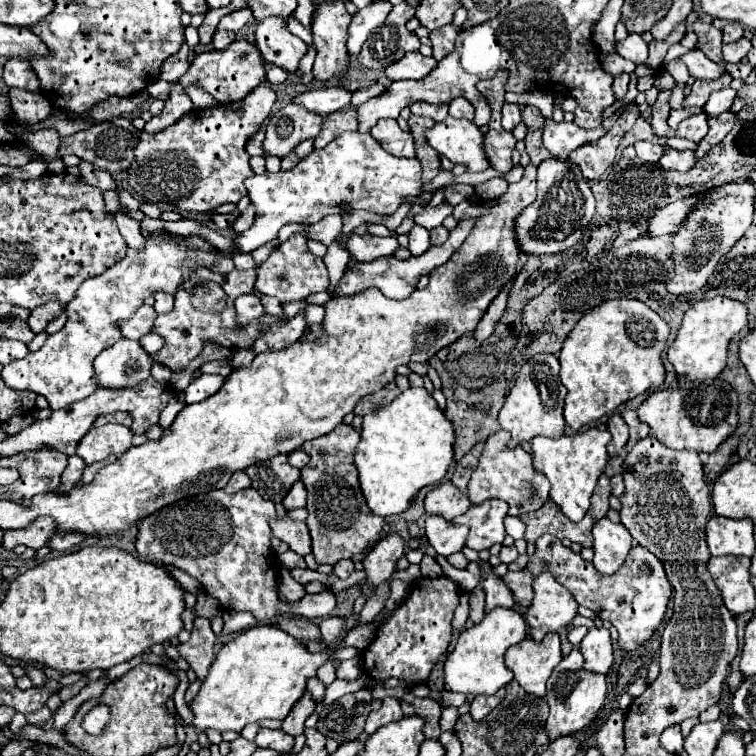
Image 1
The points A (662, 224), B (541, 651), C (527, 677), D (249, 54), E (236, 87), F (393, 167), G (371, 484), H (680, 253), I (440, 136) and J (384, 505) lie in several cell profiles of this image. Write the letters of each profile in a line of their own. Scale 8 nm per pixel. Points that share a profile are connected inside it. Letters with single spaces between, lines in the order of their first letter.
A
B C
D E
F
G J
H
I

